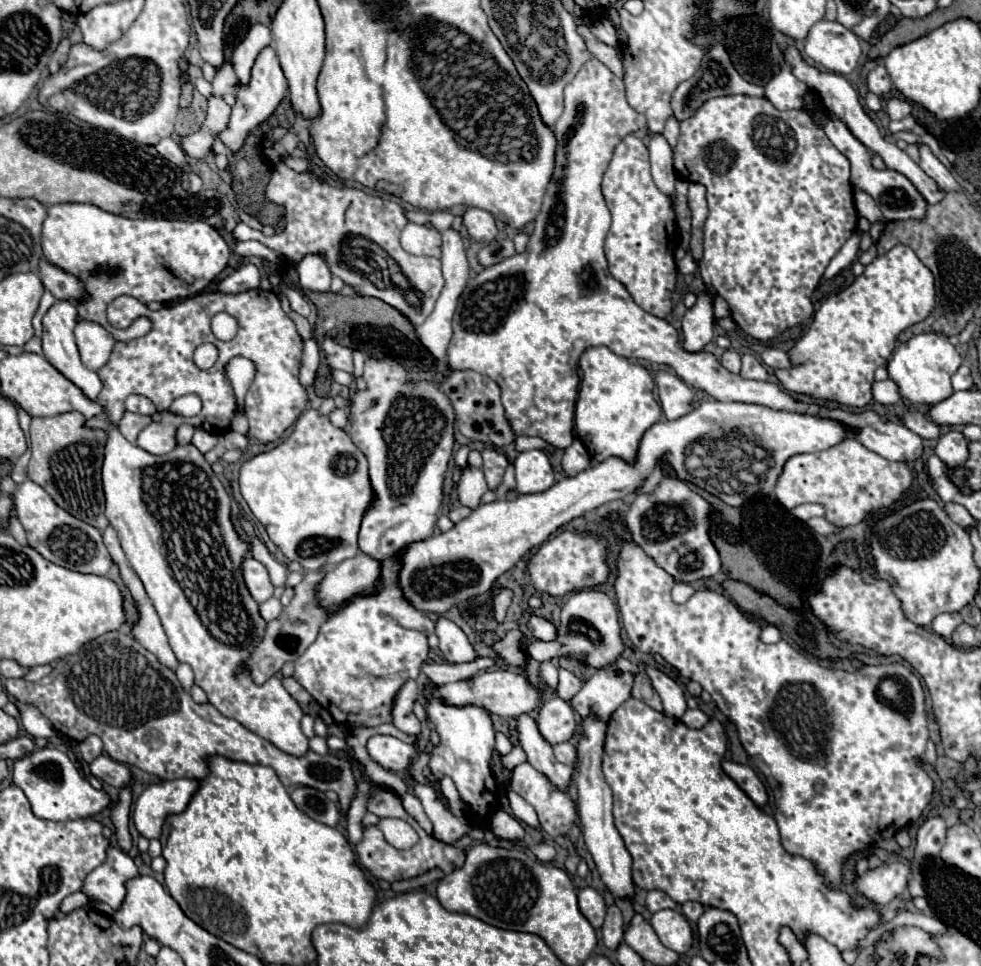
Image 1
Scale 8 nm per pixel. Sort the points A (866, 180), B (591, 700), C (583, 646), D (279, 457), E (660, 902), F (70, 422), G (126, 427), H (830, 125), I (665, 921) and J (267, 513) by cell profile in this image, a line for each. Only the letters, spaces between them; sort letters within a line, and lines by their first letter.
A H
B
C
D J
E
F
G
I

